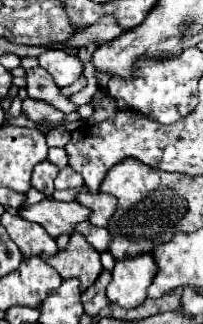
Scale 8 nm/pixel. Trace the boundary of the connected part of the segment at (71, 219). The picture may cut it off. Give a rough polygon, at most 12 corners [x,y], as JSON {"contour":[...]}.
{"contour":[[55,199],[23,207],[53,239],[87,221],[89,209]]}

